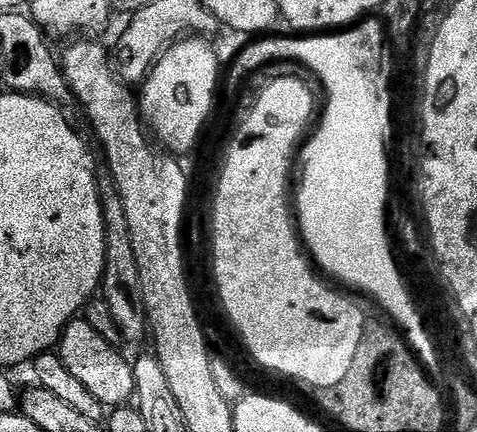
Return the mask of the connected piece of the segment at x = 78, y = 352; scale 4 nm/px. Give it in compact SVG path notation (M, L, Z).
M75 319L66 324L66 330L58 340L56 352L59 359L72 371L79 383L84 383L92 395L104 407L121 407L134 401L134 367L122 353L114 350L115 346L96 331L84 319Z

